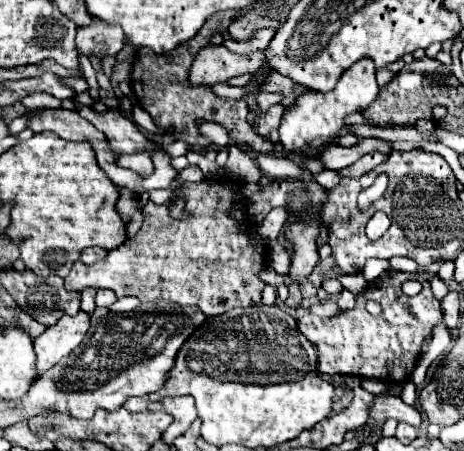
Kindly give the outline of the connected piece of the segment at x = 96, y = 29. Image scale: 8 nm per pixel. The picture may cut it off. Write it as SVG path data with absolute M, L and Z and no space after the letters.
M95 19L95 23L77 29L75 45L77 51L87 57L97 57L101 61L103 57L117 57L123 47L123 31L119 25L105 25Z

